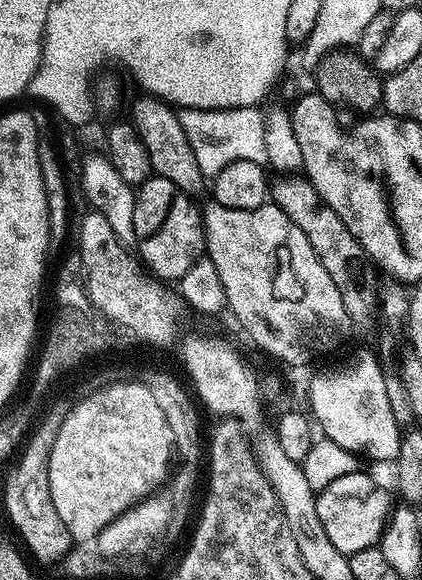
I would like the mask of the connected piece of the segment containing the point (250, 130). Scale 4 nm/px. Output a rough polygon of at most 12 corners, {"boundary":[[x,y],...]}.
{"boundary":[[180,109],[194,159],[211,179],[230,163],[264,165],[264,113]]}

